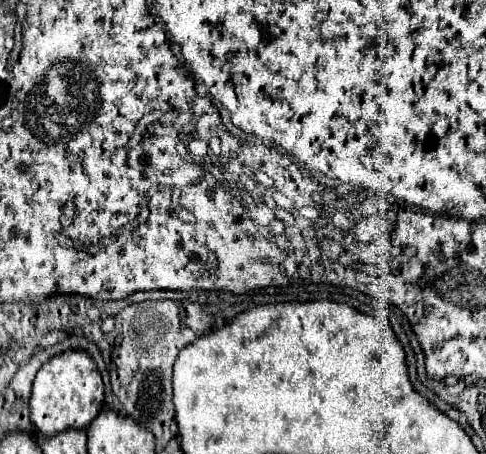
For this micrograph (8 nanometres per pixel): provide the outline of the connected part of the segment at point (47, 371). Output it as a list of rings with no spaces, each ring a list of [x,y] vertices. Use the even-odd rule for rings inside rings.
[[[65,351],[49,359],[33,381],[33,393],[29,399],[29,419],[37,433],[51,437],[65,429],[89,427],[95,415],[103,409],[103,379],[97,365],[83,351]]]

